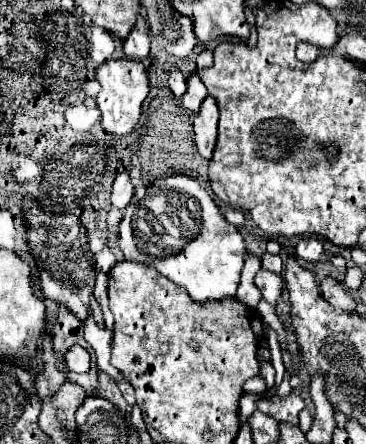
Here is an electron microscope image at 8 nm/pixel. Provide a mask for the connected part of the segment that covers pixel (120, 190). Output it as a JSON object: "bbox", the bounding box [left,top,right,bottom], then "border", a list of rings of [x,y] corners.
{"bbox":[111,172,133,210],"border":[[[121,172],[115,182],[113,182],[113,194],[111,194],[111,204],[119,210],[125,210],[127,204],[131,202],[133,198],[133,184],[131,183],[129,174],[127,172]]]}

